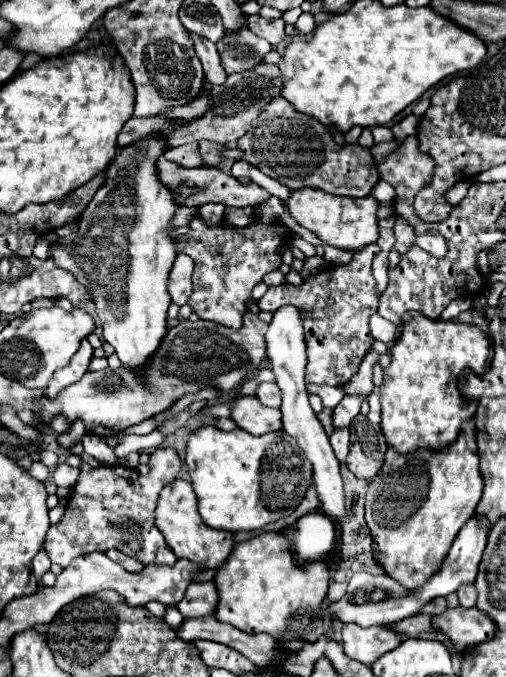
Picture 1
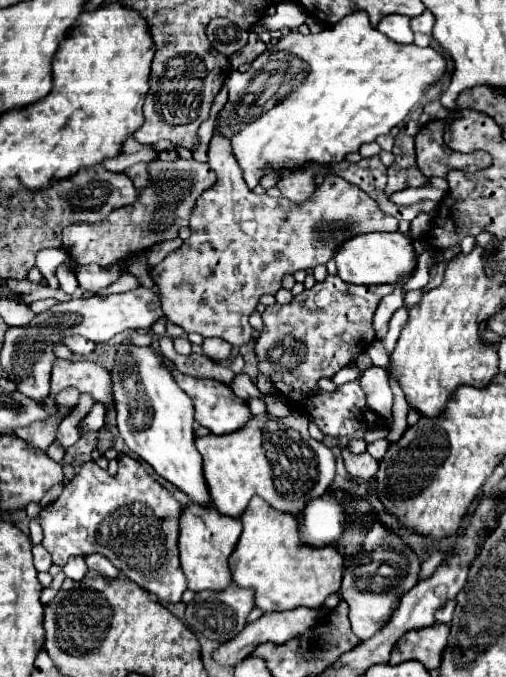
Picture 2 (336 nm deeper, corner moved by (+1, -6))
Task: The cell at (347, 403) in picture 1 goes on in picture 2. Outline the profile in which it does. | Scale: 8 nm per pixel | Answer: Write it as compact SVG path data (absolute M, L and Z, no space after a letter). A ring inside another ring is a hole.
M371 367L361 375L359 385L363 387L363 391L367 395L367 405L371 405L371 409L375 409L375 413L379 413L379 419L383 421L385 427L391 427L391 423L393 423L393 415L391 415L393 393L389 387L387 371L381 367Z

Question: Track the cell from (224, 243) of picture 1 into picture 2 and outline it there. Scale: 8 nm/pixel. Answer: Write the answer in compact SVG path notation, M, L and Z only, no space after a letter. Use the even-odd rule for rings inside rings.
M213 133L207 157L207 163L217 173L217 183L215 187L203 191L195 203L189 219L191 237L151 269L151 275L161 291L161 307L165 317L183 327L185 333L221 337L233 347L243 347L253 339L253 327L249 325L247 317L255 311L261 295L277 293L281 289L281 279L285 273L325 265L333 257L335 249L357 233L397 231L395 217L385 215L365 191L337 175L327 175L321 187L317 187L305 203L295 205L285 197L255 195L251 189L247 189L243 171L231 153L231 141L227 141L221 133ZM243 223L255 223L255 233L243 231Z

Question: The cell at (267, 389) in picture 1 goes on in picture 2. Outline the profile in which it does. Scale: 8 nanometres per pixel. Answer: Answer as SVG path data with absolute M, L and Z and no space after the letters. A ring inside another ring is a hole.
M241 373L235 377L231 389L235 391L237 397L241 397L243 401L251 401L251 399L263 399L263 393L257 389L257 385L249 379L249 375Z

